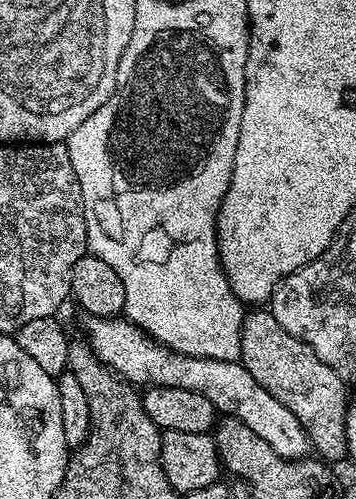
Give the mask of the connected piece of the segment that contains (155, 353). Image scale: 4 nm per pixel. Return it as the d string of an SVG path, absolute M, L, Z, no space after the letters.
M123 316L114 318L89 317L84 330L88 333L86 345L92 349L94 356L102 360L121 378L140 388L149 386L166 386L170 388L186 388L205 394L212 401L221 415L237 418L250 428L250 432L258 432L270 448L283 458L303 460L309 457L310 443L308 433L298 424L298 416L286 408L286 404L278 404L254 376L239 361L219 362L213 358L199 358L179 354L160 342L148 337L140 327Z

